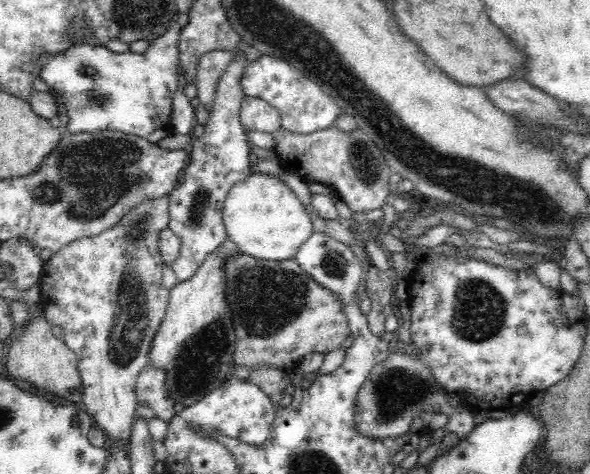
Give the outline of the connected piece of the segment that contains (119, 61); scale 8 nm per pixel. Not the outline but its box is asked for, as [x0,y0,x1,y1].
[40,19,182,144]

